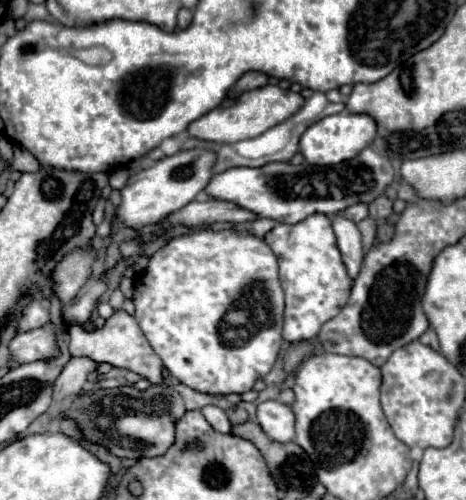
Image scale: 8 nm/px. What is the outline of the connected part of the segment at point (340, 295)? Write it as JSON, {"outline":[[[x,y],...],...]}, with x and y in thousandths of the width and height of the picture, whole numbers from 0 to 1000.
{"outline":[[[670,428],[631,452],[592,448],[567,472],[567,484],[597,516],[601,564],[614,588],[605,672],[622,688],[665,680],[682,668],[695,644],[717,636],[734,612],[742,612],[755,576],[755,556],[734,524],[712,444],[700,428]]]}

